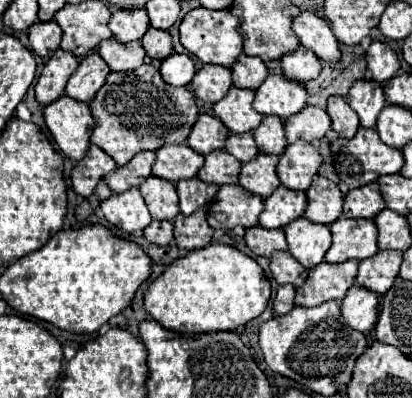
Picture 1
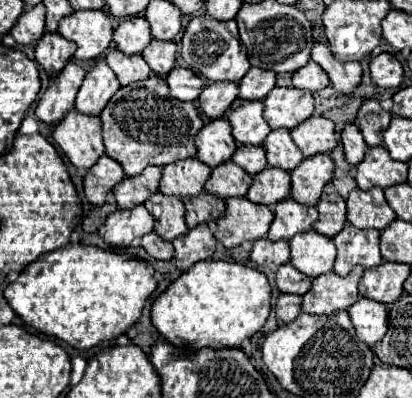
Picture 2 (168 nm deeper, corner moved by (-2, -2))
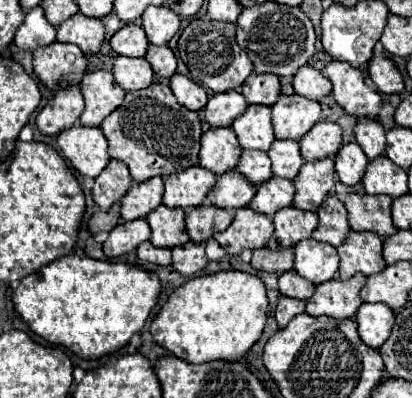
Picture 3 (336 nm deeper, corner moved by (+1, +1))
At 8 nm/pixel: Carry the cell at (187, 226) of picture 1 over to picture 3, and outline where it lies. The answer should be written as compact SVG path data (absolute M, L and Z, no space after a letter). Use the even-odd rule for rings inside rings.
M186 242L184 246L172 248L172 266L182 276L192 276L206 268L206 256L204 256L204 244Z

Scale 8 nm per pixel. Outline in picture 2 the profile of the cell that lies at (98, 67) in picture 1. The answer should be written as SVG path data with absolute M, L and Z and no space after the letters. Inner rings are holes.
M97 59L95 65L87 71L83 85L75 99L75 109L87 115L99 115L111 95L119 89L119 81L115 79L115 73L109 69L105 59Z

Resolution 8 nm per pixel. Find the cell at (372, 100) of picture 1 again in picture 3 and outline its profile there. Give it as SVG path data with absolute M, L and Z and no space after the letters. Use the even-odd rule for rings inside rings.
M360 118L354 128L354 134L356 134L356 142L362 146L368 160L376 160L378 156L384 156L386 132L378 120Z

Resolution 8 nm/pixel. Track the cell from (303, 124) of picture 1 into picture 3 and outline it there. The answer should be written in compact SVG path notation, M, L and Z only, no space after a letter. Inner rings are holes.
M328 120L318 122L300 140L304 160L322 160L334 156L340 150L340 146L342 146L342 128Z

